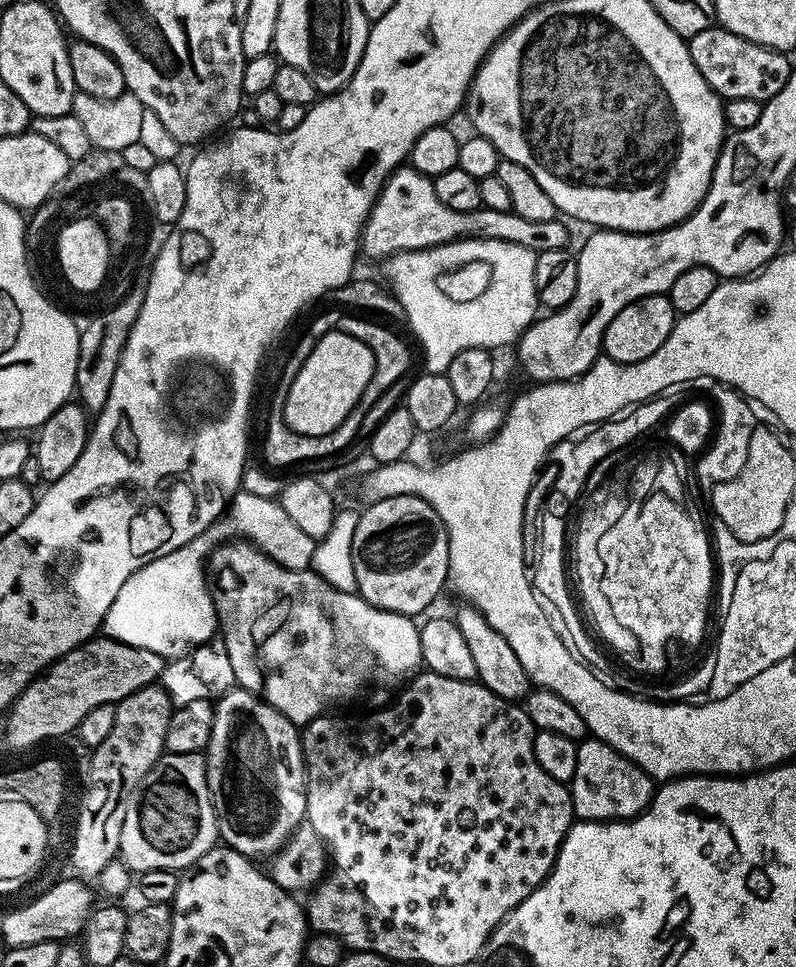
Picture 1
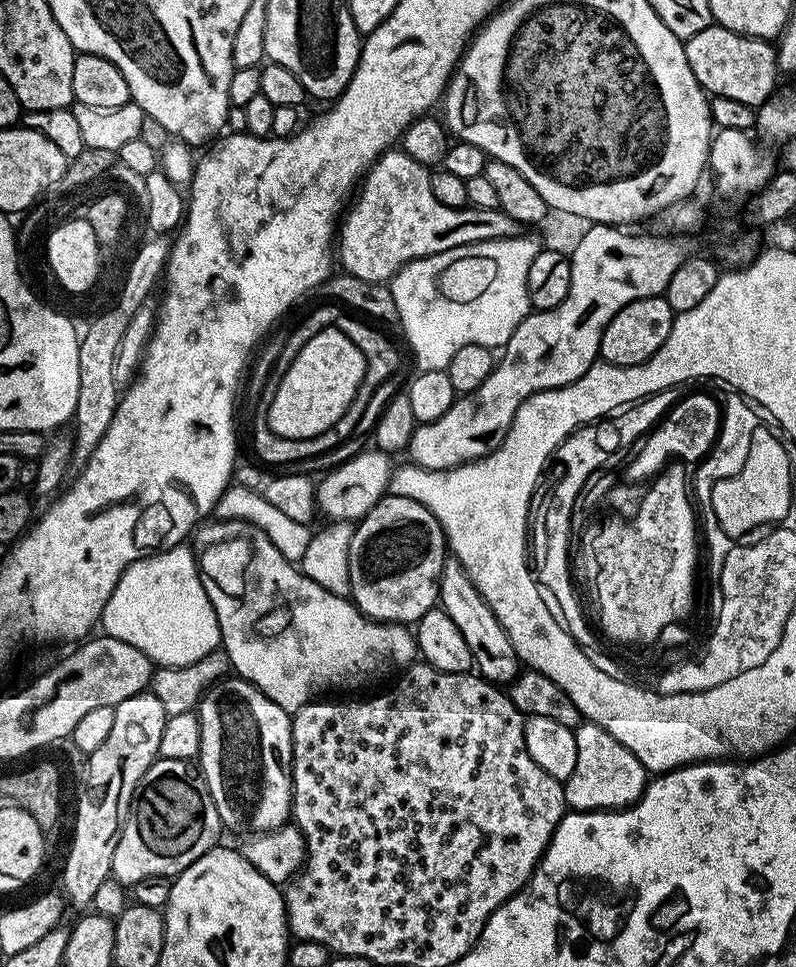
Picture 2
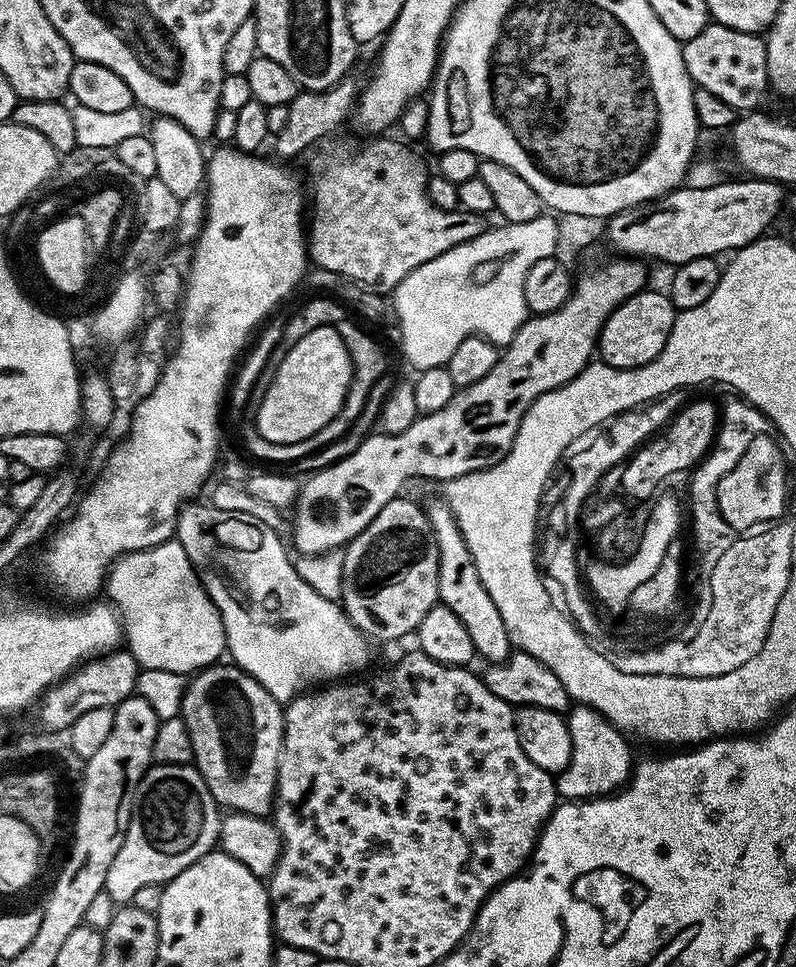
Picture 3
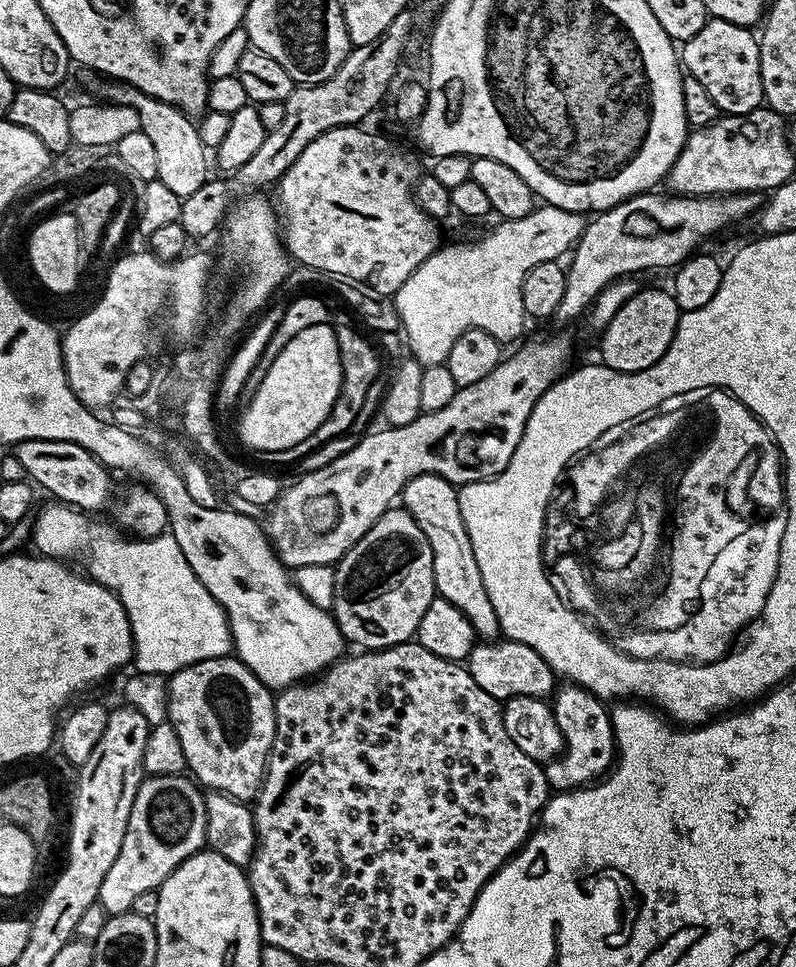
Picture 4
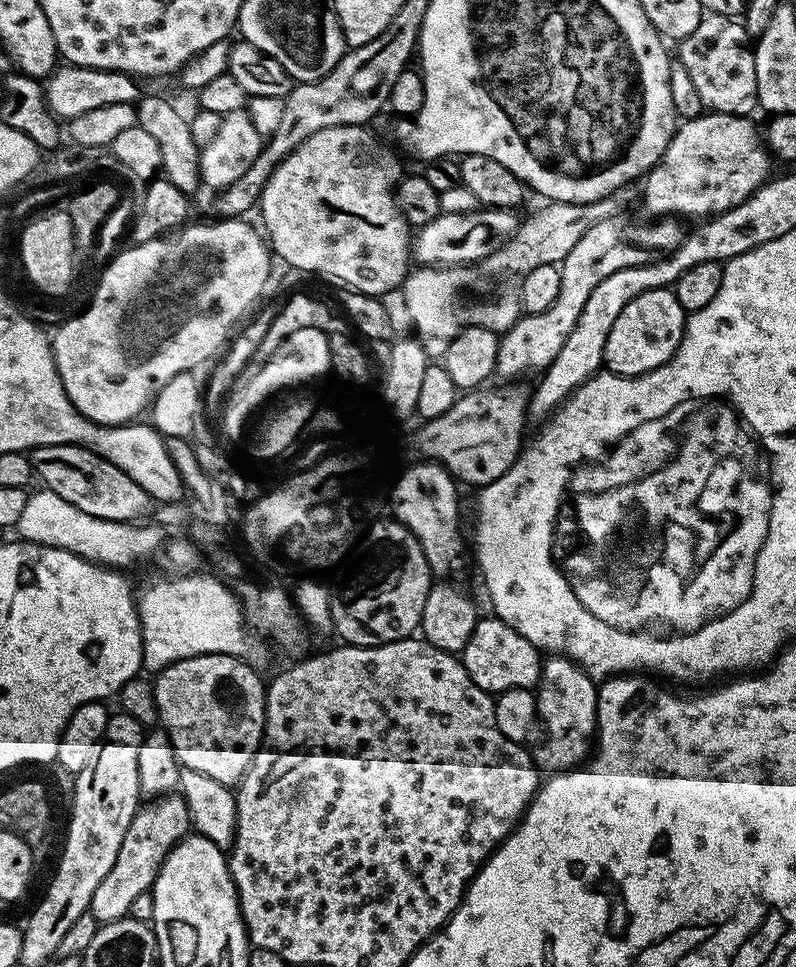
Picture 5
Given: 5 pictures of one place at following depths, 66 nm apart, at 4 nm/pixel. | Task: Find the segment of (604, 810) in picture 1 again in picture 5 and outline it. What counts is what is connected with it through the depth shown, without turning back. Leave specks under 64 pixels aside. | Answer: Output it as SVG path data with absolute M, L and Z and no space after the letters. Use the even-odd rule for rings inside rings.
M552 654L543 661L540 669L540 683L535 689L536 715L539 727L544 727L544 737L537 748L531 749L532 759L536 767L544 774L571 772L583 765L589 759L594 748L594 741L598 731L596 715L598 714L598 684L583 668L567 656Z

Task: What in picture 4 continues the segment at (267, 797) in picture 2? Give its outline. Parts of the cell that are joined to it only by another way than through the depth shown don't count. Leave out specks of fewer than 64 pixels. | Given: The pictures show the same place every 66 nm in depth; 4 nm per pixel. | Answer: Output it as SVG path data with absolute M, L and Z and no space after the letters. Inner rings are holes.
M232 654L203 660L171 673L167 677L167 685L167 723L174 726L182 742L182 754L186 754L188 763L187 771L205 789L224 792L235 800L255 801L264 780L264 769L268 767L268 756L272 753L276 733L276 702L268 685L262 683Z

